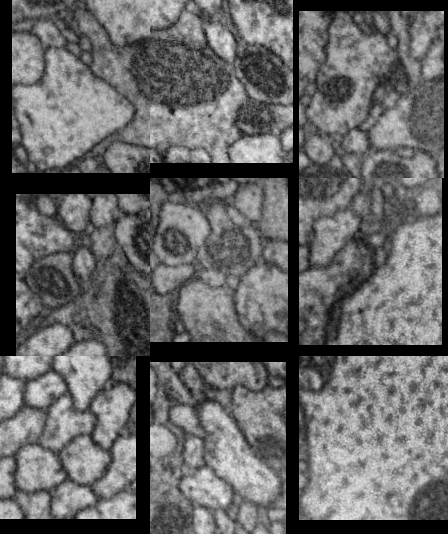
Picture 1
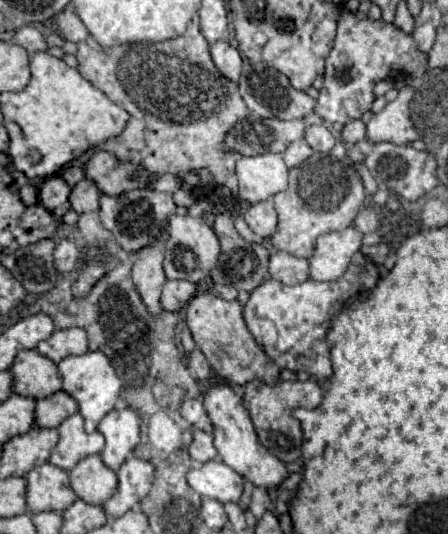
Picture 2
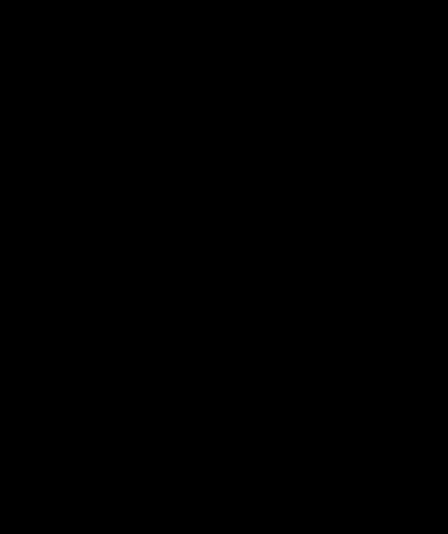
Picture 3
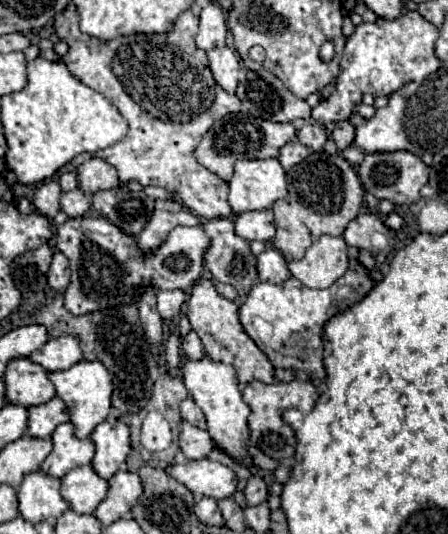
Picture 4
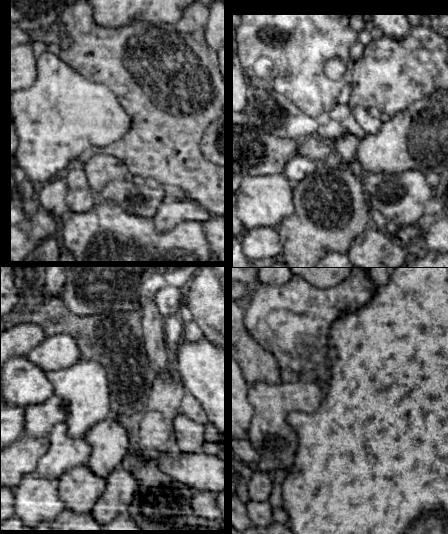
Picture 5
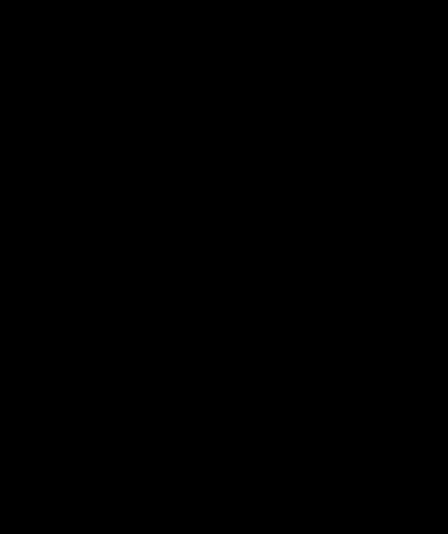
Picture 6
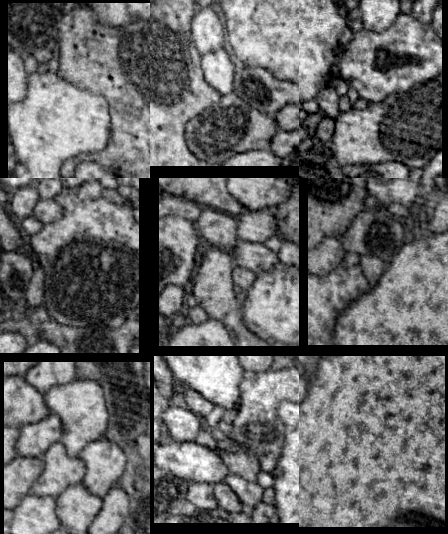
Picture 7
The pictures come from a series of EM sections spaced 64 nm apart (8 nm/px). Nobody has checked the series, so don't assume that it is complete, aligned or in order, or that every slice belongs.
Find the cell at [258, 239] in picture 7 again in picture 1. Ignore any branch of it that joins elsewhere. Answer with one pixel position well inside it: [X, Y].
[249, 199]

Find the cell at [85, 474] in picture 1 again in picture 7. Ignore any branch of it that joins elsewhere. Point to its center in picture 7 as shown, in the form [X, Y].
[76, 509]

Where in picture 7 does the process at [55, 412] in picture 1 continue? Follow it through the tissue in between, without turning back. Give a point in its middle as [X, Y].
[61, 471]

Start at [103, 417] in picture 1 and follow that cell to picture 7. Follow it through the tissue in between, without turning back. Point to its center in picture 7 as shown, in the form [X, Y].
[105, 462]

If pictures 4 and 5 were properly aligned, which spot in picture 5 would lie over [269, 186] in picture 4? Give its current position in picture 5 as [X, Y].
[278, 200]

